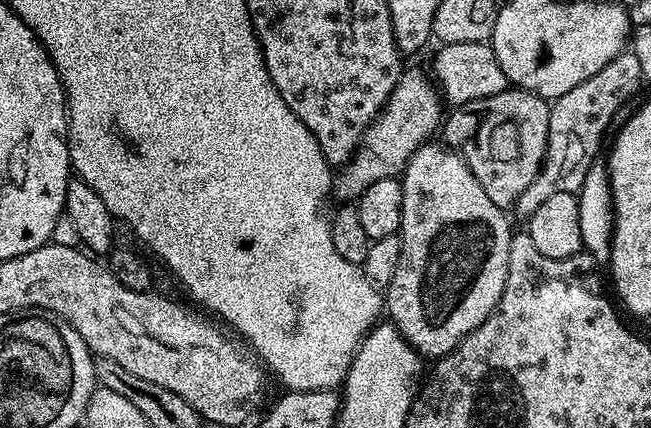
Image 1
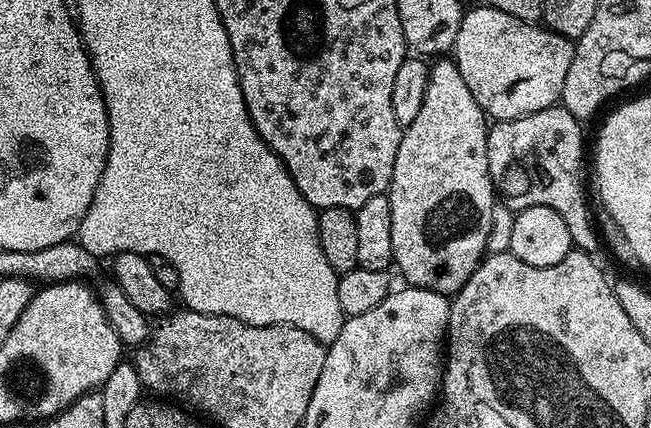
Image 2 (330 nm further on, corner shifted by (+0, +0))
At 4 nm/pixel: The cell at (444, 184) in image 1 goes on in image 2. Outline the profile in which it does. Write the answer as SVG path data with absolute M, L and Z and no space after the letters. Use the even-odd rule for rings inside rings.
M440 58L433 64L436 65L431 65L428 68L428 85L424 87L422 106L418 110L414 122L410 122L403 129L400 145L398 146L398 158L394 158L394 174L386 193L390 202L390 242L394 242L392 259L395 271L400 271L408 279L405 281L411 287L454 294L468 281L470 274L474 274L474 270L489 251L488 239L490 238L491 224L494 222L494 212L498 207L498 197L495 188L492 187L492 179L488 169L489 117L482 110L482 106L478 106L478 102L474 102L474 94L470 94L470 86L466 86L466 82L458 70L455 59Z

